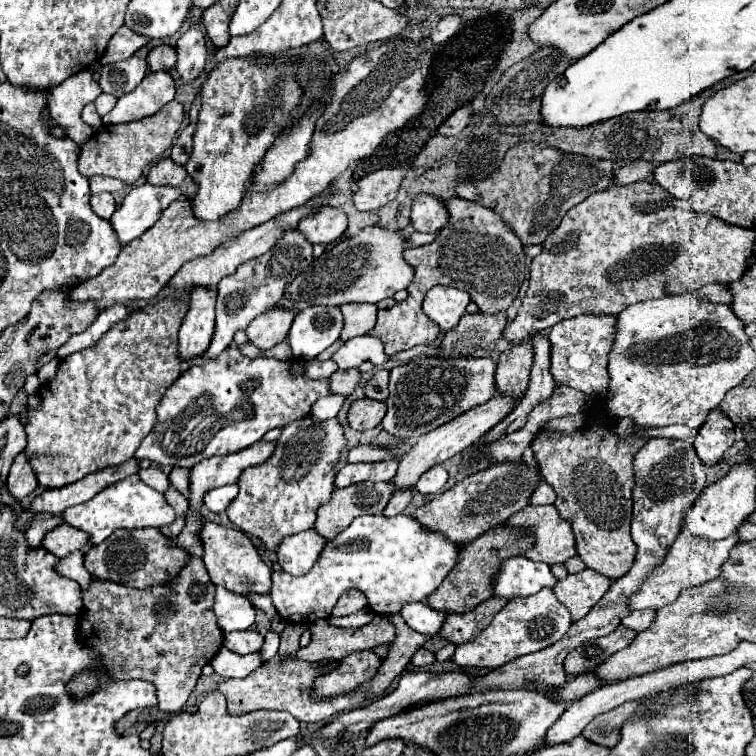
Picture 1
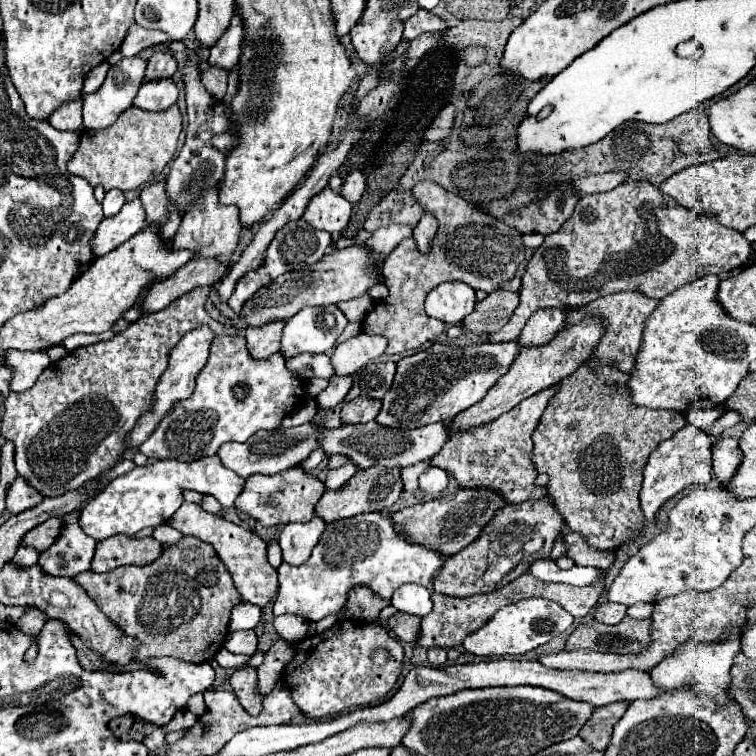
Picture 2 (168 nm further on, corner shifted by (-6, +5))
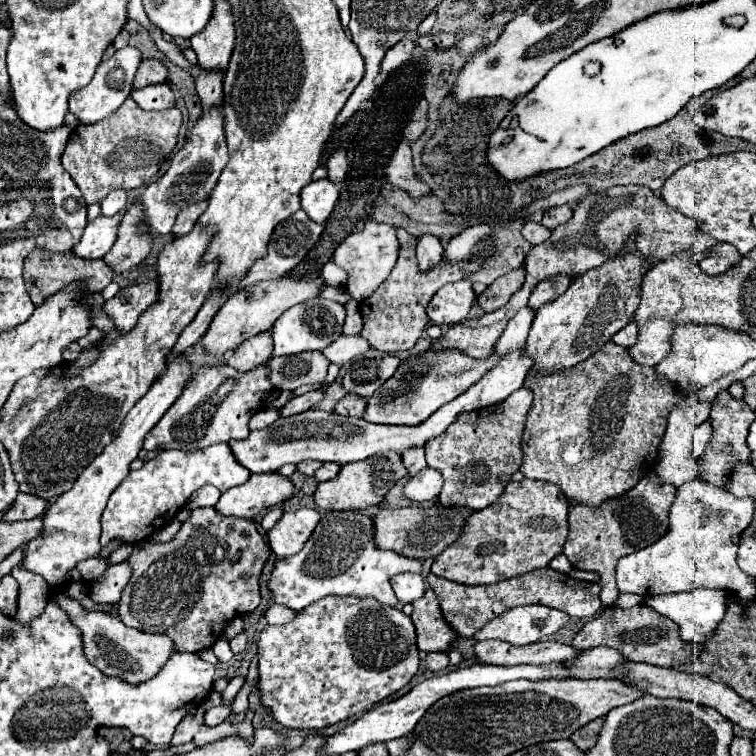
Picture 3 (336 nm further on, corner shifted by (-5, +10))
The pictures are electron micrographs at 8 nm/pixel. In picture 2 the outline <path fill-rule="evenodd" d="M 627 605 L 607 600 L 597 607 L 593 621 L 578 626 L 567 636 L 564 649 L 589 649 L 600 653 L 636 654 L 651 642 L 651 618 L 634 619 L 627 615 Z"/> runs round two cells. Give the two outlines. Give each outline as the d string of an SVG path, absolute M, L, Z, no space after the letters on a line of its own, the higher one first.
M607 600L597 607L594 618L596 618L596 621L599 623L605 623L610 626L616 625L622 621L625 615L627 615L627 609L627 605Z
M625 615L620 623L606 625L599 623L596 618L584 625L578 626L575 631L567 636L564 649L568 651L589 649L600 653L636 654L651 642L651 618L634 619Z

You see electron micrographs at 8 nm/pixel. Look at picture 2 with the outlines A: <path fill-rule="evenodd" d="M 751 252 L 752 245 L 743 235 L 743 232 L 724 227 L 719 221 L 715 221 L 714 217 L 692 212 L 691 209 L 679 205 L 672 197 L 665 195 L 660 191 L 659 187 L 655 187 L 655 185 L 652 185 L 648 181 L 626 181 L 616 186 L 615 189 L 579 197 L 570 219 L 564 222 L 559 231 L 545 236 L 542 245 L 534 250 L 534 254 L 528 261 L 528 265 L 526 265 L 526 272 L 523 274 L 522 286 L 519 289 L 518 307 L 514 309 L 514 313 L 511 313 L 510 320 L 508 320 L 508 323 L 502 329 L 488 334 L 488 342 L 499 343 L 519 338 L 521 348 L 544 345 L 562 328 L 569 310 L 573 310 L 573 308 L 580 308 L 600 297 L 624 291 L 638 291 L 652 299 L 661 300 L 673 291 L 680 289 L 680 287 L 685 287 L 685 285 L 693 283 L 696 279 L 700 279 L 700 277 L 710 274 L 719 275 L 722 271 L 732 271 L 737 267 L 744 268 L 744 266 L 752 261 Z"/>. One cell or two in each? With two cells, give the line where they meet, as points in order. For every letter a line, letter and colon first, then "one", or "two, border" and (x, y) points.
A: two, border (568, 310), (563, 307), (539, 307), (524, 323), (519, 332), (519, 337)

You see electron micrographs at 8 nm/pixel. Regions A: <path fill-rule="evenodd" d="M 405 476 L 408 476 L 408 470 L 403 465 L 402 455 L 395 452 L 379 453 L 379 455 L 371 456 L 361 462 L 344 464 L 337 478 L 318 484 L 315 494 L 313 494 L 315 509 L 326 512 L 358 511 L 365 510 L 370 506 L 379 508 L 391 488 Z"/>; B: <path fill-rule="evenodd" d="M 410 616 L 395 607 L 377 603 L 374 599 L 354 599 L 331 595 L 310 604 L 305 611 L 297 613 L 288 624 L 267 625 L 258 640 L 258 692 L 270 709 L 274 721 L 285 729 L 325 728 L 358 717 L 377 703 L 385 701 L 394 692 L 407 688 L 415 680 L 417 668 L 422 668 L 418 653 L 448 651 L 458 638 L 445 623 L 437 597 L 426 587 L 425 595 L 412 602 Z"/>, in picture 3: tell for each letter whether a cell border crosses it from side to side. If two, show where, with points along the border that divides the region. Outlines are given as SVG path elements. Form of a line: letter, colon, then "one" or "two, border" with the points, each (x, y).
A: one
B: two, border (410, 616), (414, 627), (416, 646), (419, 650)

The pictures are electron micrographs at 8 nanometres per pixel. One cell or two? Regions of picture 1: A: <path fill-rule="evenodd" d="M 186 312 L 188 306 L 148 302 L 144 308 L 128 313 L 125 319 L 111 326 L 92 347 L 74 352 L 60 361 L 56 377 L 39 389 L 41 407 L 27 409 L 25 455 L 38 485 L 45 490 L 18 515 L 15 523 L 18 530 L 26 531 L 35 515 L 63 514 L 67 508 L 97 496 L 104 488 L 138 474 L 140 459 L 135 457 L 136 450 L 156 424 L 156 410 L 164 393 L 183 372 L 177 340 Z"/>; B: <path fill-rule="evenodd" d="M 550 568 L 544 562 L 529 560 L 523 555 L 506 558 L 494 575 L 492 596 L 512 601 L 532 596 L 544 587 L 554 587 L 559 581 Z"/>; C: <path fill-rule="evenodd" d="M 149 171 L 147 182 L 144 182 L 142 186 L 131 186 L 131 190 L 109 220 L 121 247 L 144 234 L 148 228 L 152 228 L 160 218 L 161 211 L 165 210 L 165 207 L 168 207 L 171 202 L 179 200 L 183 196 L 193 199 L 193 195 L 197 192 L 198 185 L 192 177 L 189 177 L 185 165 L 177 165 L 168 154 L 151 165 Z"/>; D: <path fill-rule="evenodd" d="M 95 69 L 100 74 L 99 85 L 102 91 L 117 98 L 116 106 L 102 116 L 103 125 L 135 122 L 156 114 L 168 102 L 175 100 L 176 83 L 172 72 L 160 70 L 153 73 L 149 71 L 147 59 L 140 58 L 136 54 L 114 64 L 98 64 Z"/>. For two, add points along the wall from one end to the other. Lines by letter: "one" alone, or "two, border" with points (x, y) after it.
A: two, border (134, 457), (117, 465), (99, 469), (70, 484), (45, 489)
B: one
C: two, border (147, 181), (152, 184), (175, 185), (181, 190), (183, 195)
D: two, border (149, 71), (134, 89), (117, 98)

